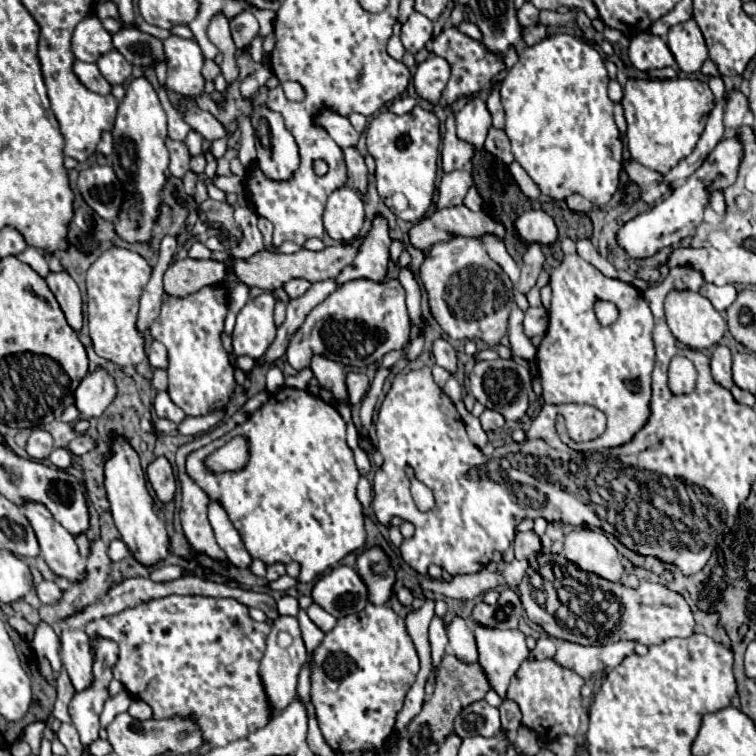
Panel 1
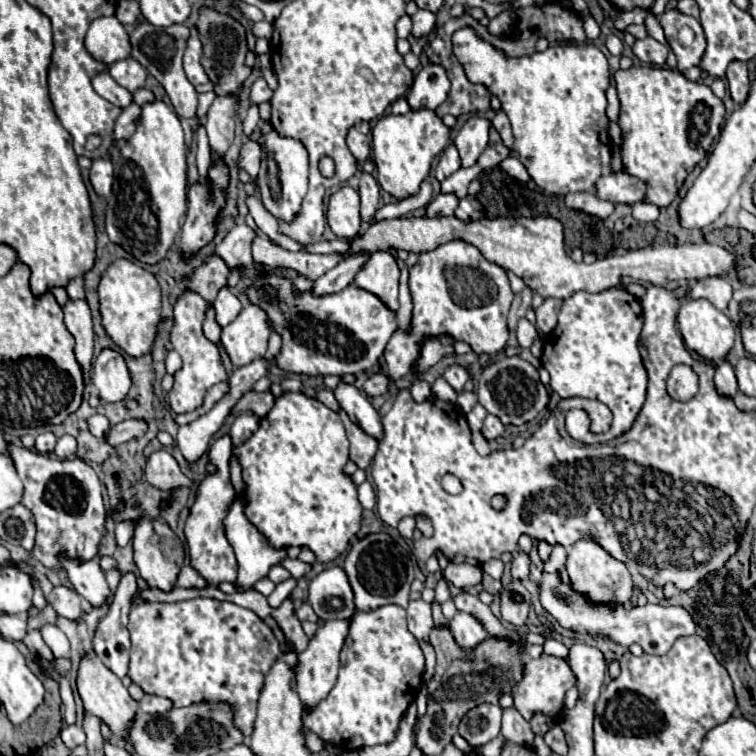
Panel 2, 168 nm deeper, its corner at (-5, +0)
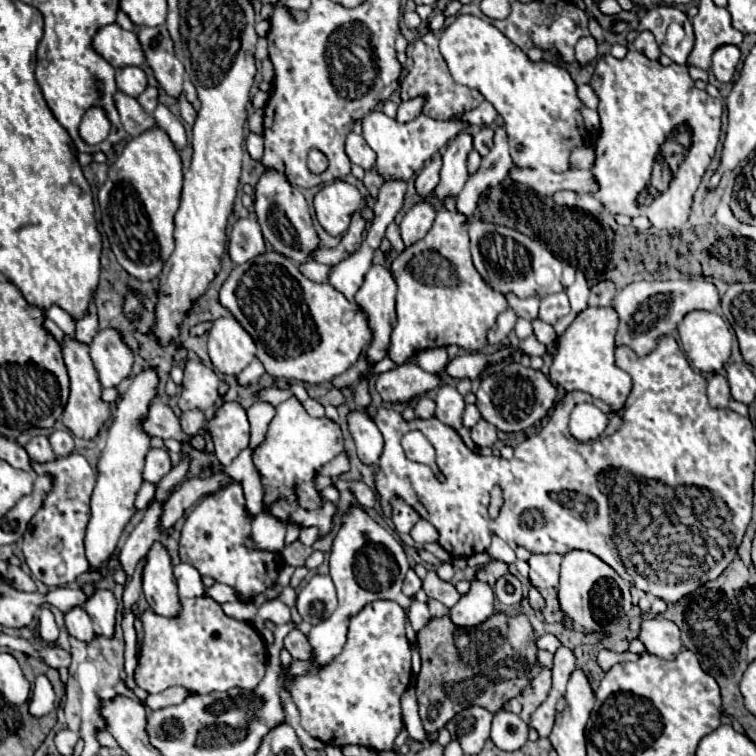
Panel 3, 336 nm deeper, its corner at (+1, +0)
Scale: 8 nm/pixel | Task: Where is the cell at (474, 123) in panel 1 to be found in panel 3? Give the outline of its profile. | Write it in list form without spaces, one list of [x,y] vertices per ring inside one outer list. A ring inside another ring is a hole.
[[[462,132],[452,140],[442,154],[442,170],[440,170],[440,182],[434,188],[436,200],[444,202],[444,198],[456,198],[460,190],[464,188],[464,182],[468,178],[466,170],[466,156],[472,150],[472,136]]]

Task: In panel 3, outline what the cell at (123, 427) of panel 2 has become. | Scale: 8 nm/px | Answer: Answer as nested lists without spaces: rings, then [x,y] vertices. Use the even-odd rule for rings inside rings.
[[[154,402],[150,406],[148,418],[142,422],[144,432],[148,432],[150,436],[158,436],[158,438],[174,438],[178,442],[186,442],[196,450],[204,450],[206,448],[206,440],[204,436],[188,436],[182,426],[178,416],[174,414],[174,410],[164,404],[164,402]]]

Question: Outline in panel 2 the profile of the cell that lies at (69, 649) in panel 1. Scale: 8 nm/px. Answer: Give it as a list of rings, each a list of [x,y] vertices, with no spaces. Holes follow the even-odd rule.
[[[88,654],[80,660],[80,668],[78,668],[78,694],[84,702],[84,708],[90,710],[94,716],[102,718],[112,734],[116,738],[122,738],[122,730],[126,730],[126,722],[130,722],[130,718],[134,718],[138,702],[130,698],[126,686],[120,682],[120,678],[116,674],[112,674],[102,662],[100,658],[94,654]]]

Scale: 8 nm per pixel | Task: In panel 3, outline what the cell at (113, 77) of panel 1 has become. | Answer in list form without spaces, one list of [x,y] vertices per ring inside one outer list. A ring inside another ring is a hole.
[[[126,66],[126,68],[116,70],[116,84],[118,84],[118,90],[124,92],[126,96],[138,98],[146,90],[148,78],[146,78],[142,68]]]

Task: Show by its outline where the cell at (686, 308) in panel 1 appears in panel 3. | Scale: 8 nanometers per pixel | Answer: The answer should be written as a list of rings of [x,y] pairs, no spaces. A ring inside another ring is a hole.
[[[696,310],[688,314],[680,322],[678,334],[682,348],[696,370],[720,372],[728,362],[734,332],[716,312]]]

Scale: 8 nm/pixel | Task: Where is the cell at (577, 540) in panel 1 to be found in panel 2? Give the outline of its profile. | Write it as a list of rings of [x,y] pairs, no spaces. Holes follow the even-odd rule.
[[[578,540],[568,548],[568,576],[580,594],[586,594],[592,602],[628,602],[632,598],[632,578],[624,562],[612,558],[594,540]]]

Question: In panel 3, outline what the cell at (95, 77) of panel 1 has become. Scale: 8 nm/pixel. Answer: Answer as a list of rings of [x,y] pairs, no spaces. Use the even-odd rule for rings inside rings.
[[[116,92],[116,106],[122,118],[122,126],[130,136],[138,136],[142,132],[156,128],[154,116],[144,112],[144,108],[138,104],[136,98],[128,98],[126,94]]]

